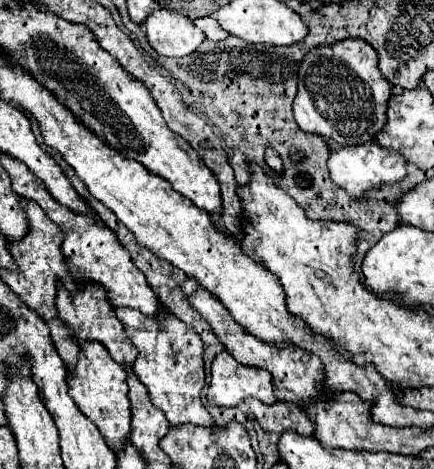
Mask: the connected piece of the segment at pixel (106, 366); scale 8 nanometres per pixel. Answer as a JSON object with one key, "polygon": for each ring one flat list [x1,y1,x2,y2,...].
{"polygon":[[87,341,79,349,79,361,75,367,73,377,69,377,69,395,79,407,79,411,89,417,103,435,109,449,115,453,121,453,127,445,129,435,129,421,131,421,131,409,129,409,129,397,127,397,127,371,117,365,109,353,105,353,103,345,97,341]]}

